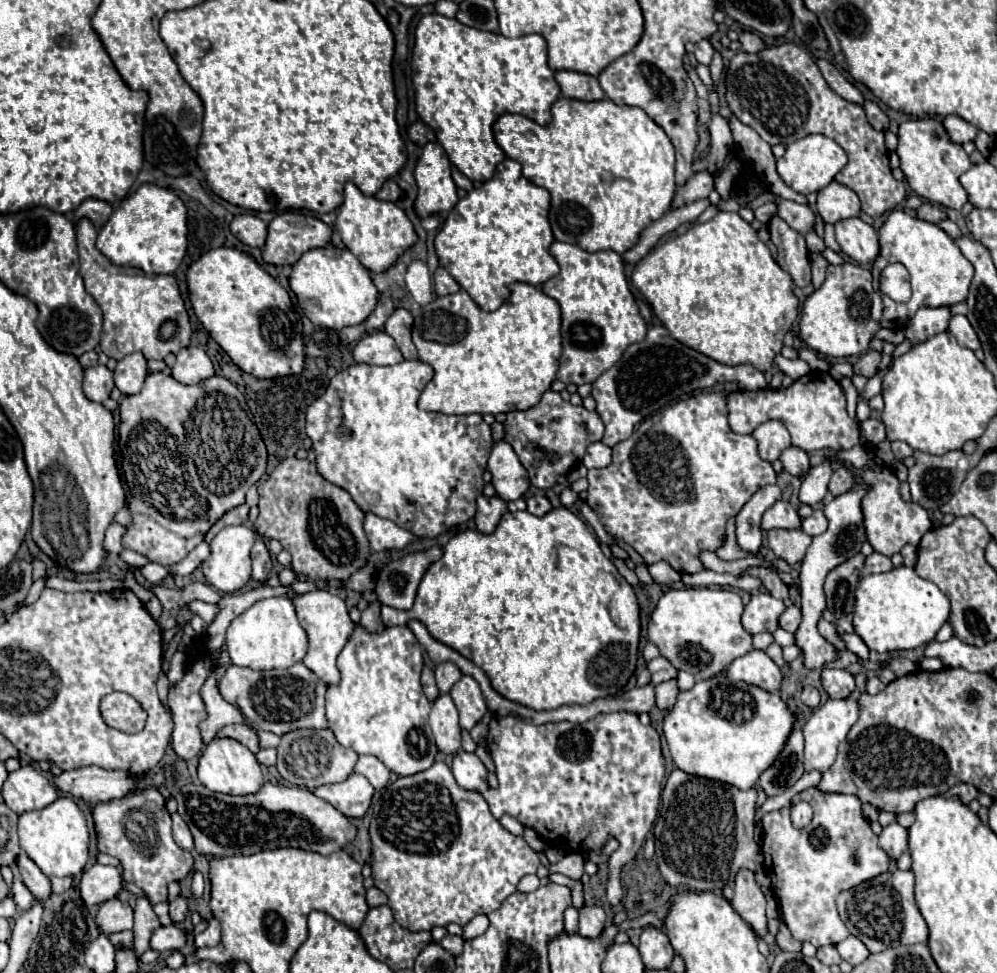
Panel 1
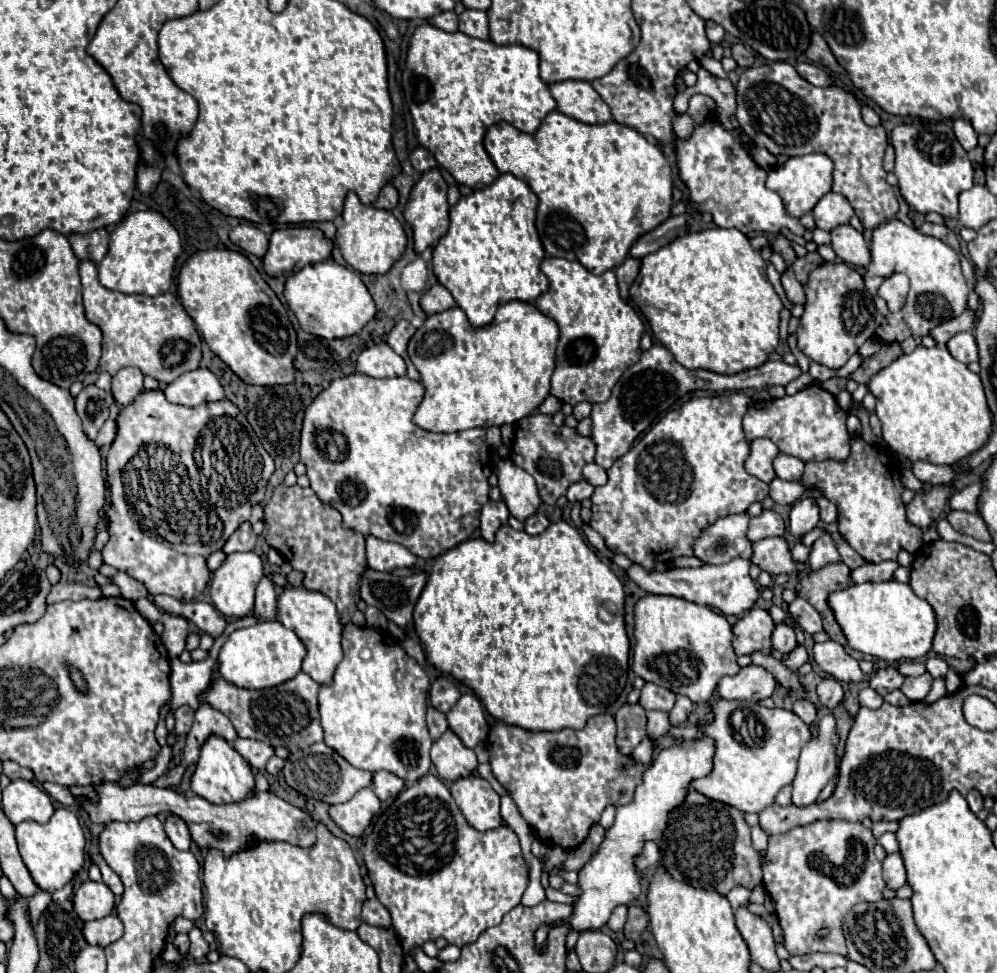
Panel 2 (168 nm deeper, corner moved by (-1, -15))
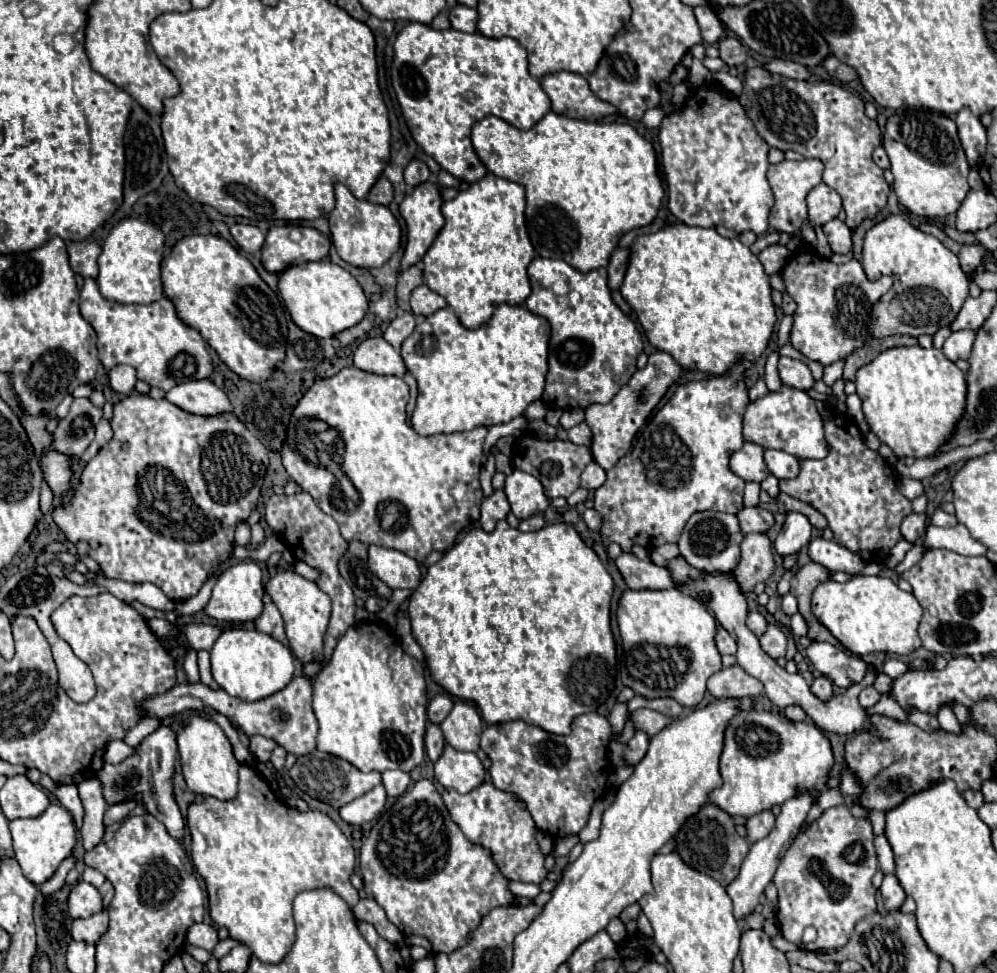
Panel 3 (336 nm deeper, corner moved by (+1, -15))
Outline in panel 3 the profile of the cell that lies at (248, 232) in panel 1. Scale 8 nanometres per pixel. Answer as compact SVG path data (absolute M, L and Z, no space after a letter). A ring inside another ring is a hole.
M233 224L231 226L231 236L237 242L237 246L247 252L247 254L255 254L261 250L265 236L257 226L251 224Z

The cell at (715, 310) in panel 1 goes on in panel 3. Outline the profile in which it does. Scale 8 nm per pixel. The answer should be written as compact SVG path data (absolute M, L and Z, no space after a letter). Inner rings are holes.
M681 222L675 224L665 224L663 228L659 228L657 232L651 234L641 234L633 240L633 244L629 246L631 254L629 254L629 264L627 264L627 272L625 272L625 280L621 284L621 296L627 300L627 304L635 310L637 320L641 322L647 340L661 352L667 352L669 356L673 356L673 360L685 368L685 370L701 370L705 374L723 374L727 368L731 368L737 360L757 360L763 350L767 348L767 342L771 338L773 326L775 326L775 306L771 302L771 286L769 286L769 278L763 272L763 264L759 262L759 258L739 240L729 240L723 238L715 228L693 228Z

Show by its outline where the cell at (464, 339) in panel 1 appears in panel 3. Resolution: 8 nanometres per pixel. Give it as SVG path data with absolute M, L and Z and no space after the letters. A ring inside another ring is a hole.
M499 304L493 312L493 316L483 324L479 326L477 330L469 330L465 326L461 326L461 322L457 320L457 316L453 314L451 308L441 308L437 310L435 314L427 316L421 324L415 326L413 334L403 342L401 346L401 358L407 366L407 372L417 380L417 386L419 386L419 394L417 394L417 406L415 406L415 412L411 416L411 424L413 424L413 430L421 436L431 436L431 434L449 434L449 432L463 432L463 430L473 430L477 426L495 426L495 424L503 424L503 422L511 422L513 418L521 416L525 412L525 408L539 400L541 394L543 394L543 386L545 386L545 374L547 374L547 344L549 344L549 322L533 312L529 312L525 306L509 306L509 304Z

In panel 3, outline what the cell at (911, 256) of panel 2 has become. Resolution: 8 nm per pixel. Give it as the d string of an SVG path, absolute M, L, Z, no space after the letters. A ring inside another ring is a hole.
M891 214L885 220L877 222L871 230L865 234L865 244L863 244L863 258L861 264L865 268L865 274L875 280L883 274L889 274L893 278L891 290L873 304L873 314L875 314L875 338L885 338L893 334L909 334L909 336L921 336L921 334L935 334L941 326L949 326L957 312L961 310L961 304L969 296L969 276L961 270L959 258L945 248L937 238L917 230L911 226L901 214Z

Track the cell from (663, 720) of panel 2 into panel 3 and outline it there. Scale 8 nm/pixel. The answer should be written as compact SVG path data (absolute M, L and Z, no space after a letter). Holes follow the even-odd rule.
M635 732L633 740L627 744L625 752L623 752L623 760L627 766L635 766L647 752L649 746L649 736L645 732Z

